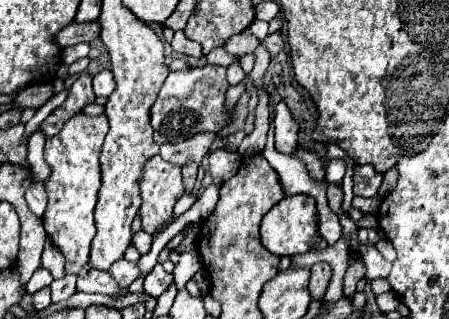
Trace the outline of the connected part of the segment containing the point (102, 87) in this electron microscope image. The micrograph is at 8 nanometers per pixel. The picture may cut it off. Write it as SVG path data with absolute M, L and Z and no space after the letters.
M101 71L93 77L93 89L95 89L95 95L101 95L101 97L109 97L113 93L113 87L115 87L115 79L113 79L113 73L111 71Z

